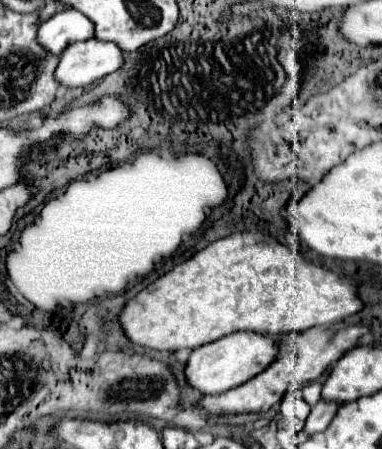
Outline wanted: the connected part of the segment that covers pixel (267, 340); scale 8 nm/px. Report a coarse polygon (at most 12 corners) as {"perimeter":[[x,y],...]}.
{"perimeter":[[231,333],[197,347],[185,379],[217,395],[259,375],[277,339]]}

